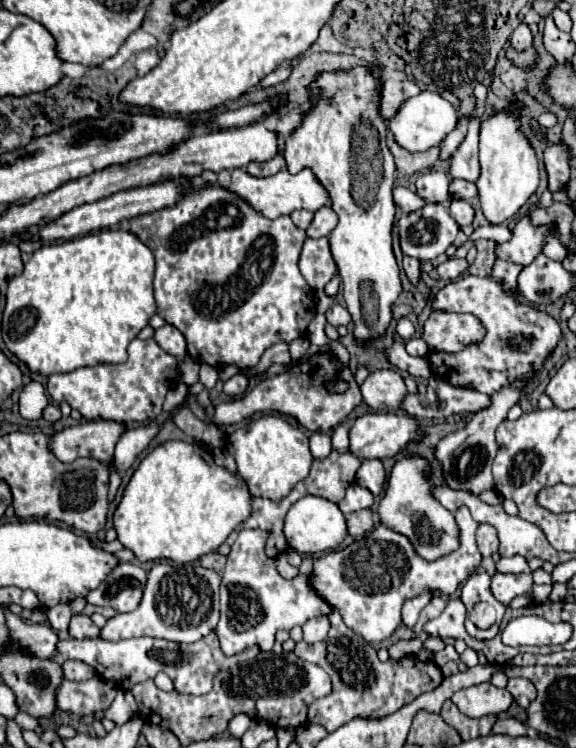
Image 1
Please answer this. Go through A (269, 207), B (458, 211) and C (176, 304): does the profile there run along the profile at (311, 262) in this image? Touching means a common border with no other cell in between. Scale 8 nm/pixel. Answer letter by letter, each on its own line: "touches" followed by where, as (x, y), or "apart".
A: apart
B: apart
C: touches (300, 270)

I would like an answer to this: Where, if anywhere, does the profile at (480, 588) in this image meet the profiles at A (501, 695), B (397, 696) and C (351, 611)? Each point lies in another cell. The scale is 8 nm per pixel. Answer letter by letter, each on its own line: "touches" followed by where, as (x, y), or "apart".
A: apart
B: apart
C: touches (470, 575)

